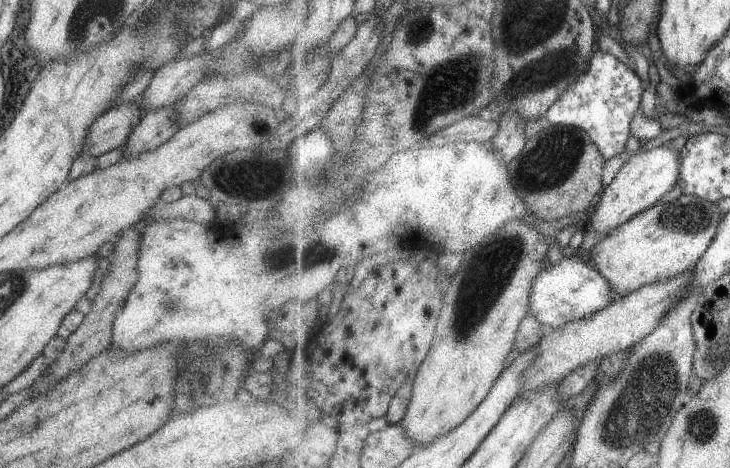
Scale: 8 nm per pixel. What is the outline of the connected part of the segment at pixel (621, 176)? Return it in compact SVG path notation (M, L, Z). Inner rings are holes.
M667 144L646 152L638 150L624 161L619 167L615 180L609 186L606 186L601 196L598 197L594 205L595 211L589 217L588 225L584 226L583 242L579 247L581 254L589 254L600 240L603 240L613 230L617 230L618 226L629 222L640 212L655 206L667 192L671 192L679 182L679 164L681 164L681 153L677 152L677 150L671 150Z

